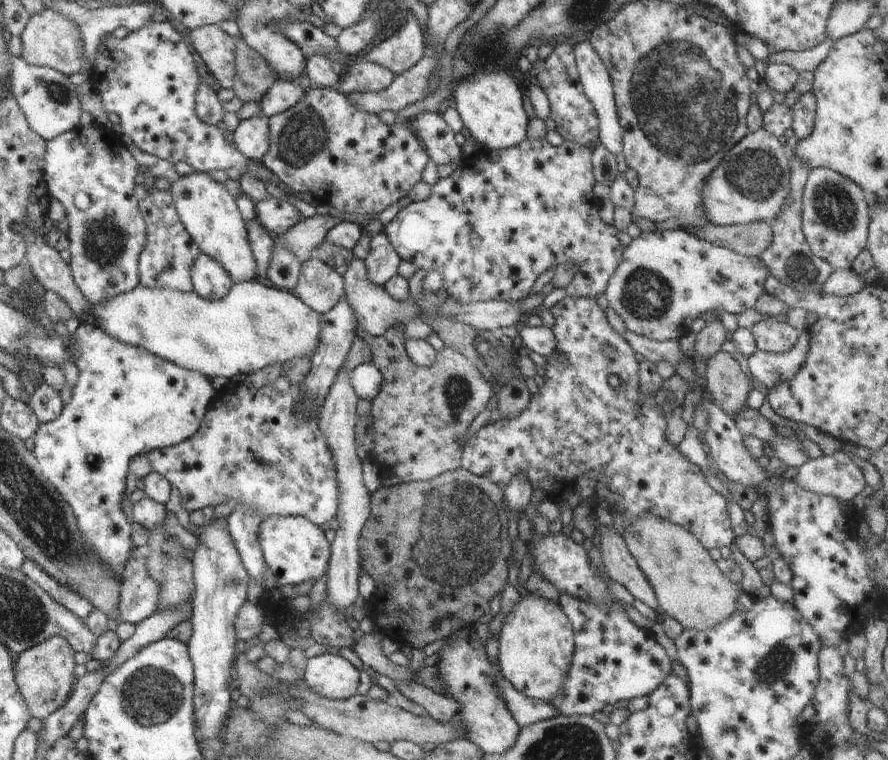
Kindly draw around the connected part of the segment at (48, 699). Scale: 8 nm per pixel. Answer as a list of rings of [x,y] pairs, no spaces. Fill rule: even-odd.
[[[51,637],[41,644],[32,646],[18,656],[14,670],[15,682],[26,702],[31,718],[44,721],[68,701],[73,692],[73,685],[77,680],[76,665],[75,651],[61,637]]]

